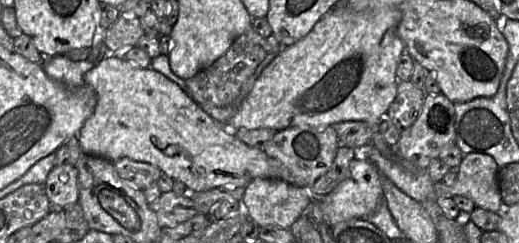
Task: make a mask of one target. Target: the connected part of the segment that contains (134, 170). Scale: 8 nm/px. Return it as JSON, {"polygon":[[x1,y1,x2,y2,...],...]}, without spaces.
{"polygon":[[127,157,120,158,113,163,118,176,124,182,140,190,145,190,153,182,158,181,161,175,161,171,157,167]]}

